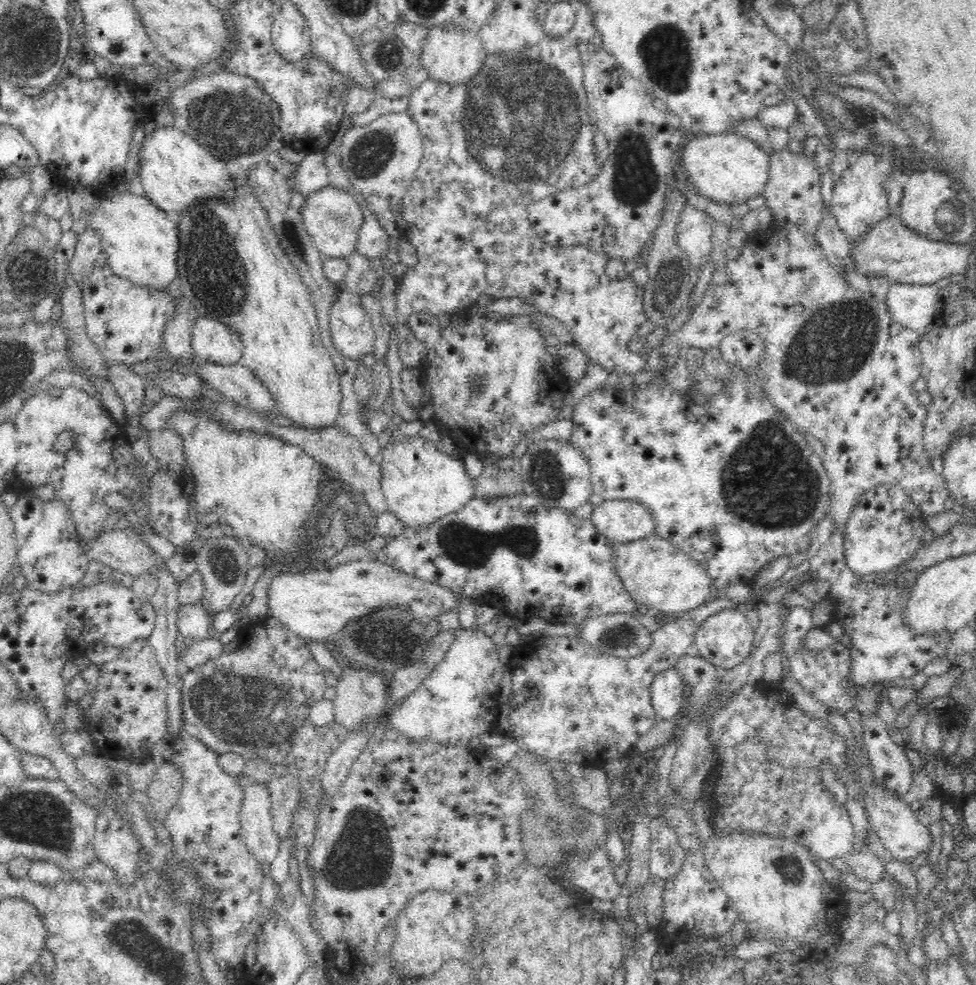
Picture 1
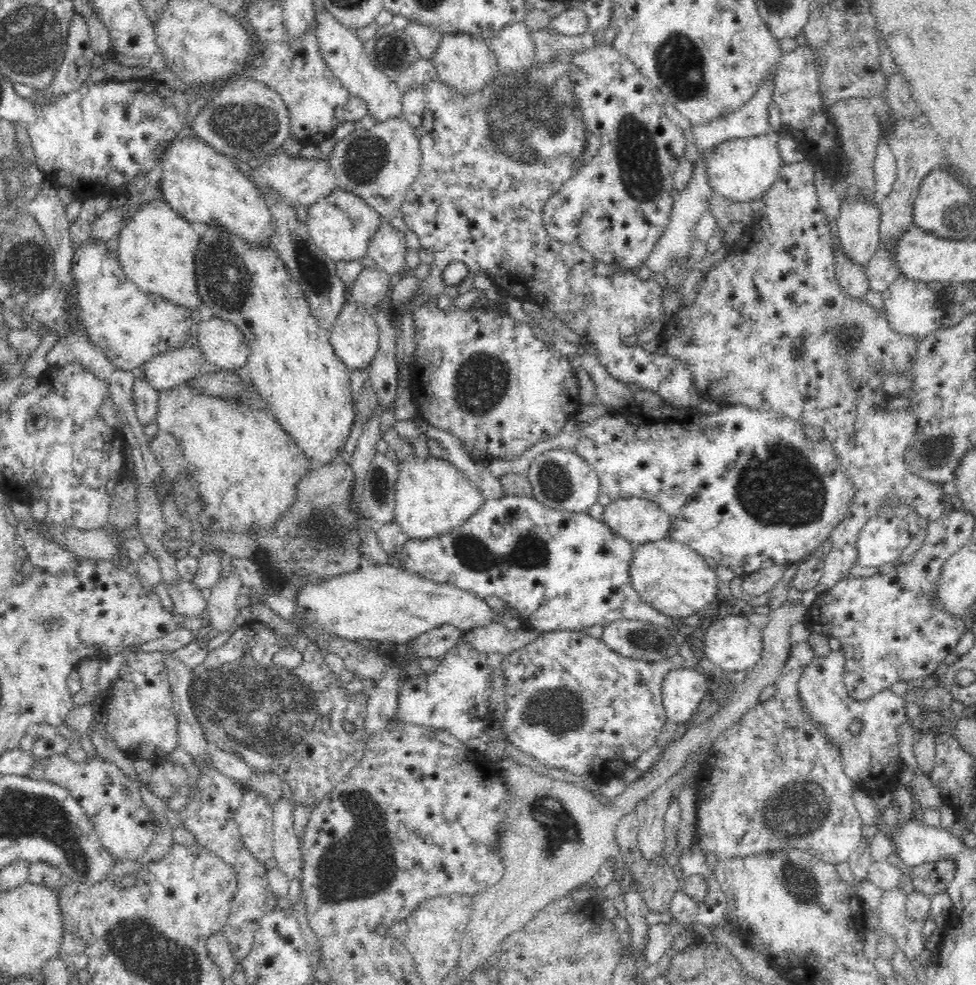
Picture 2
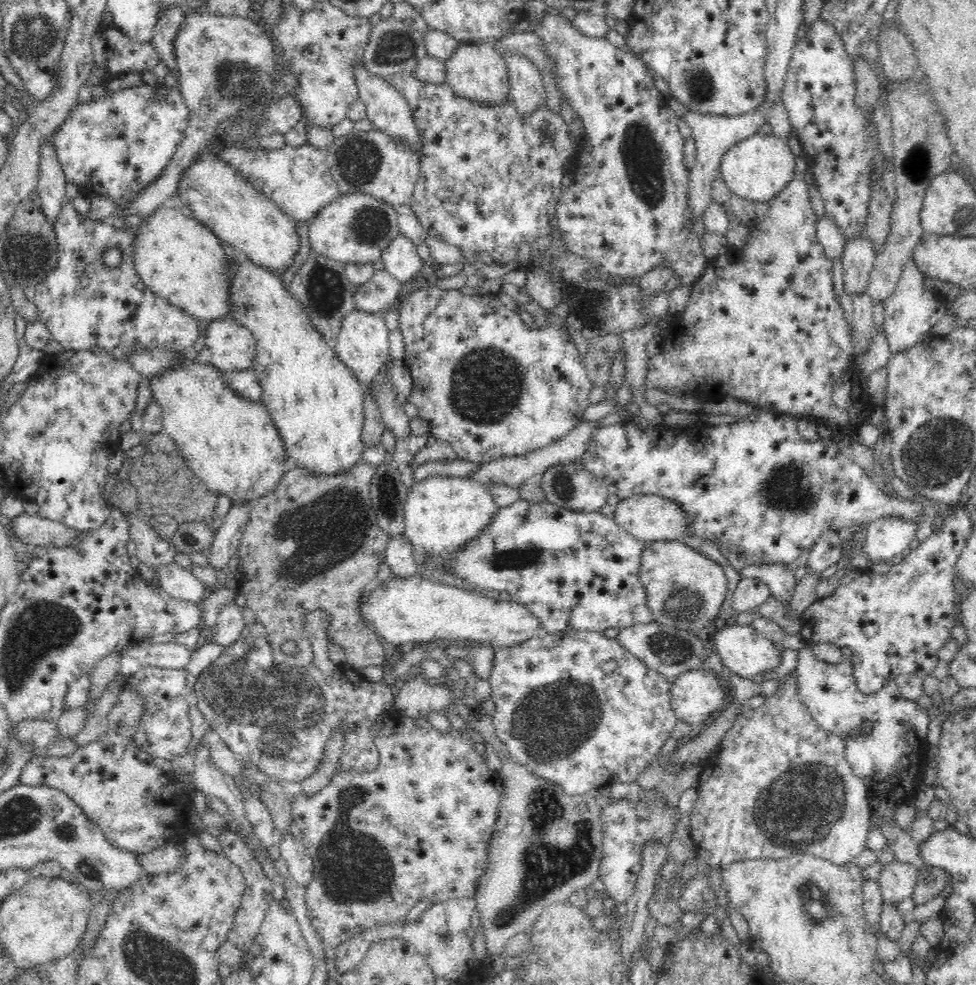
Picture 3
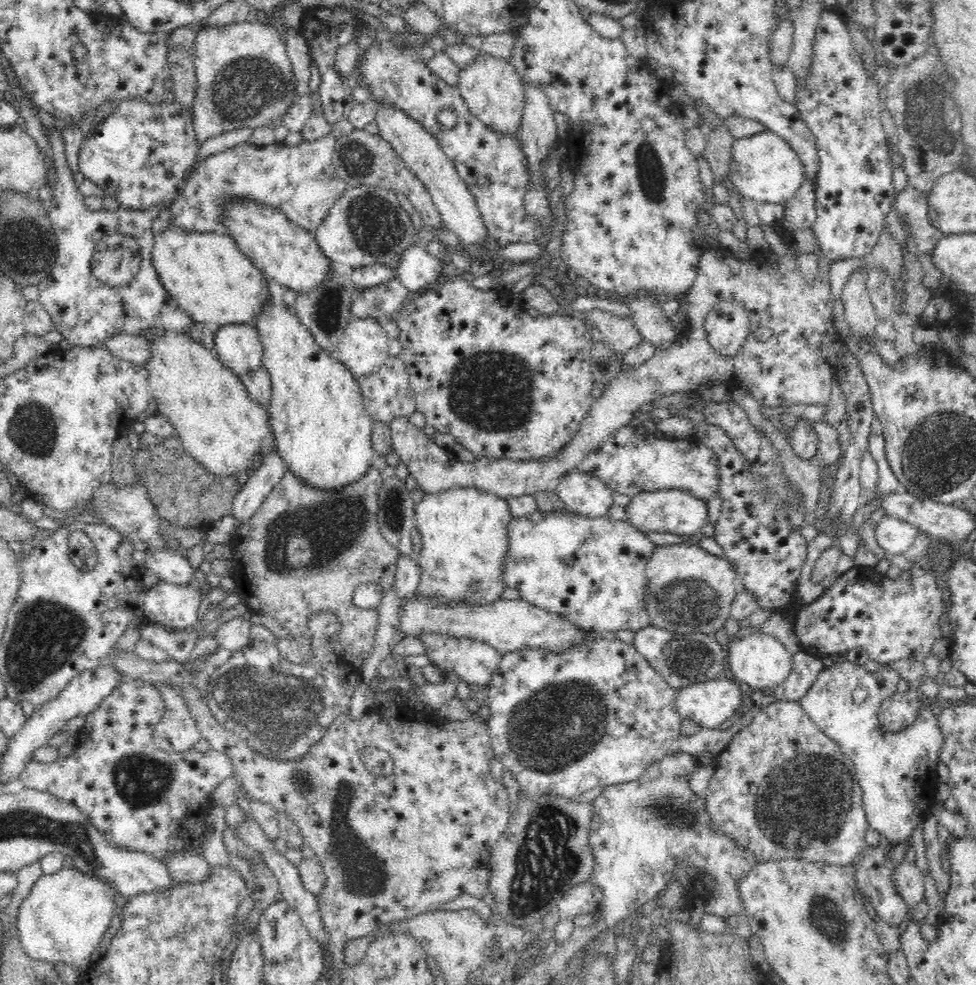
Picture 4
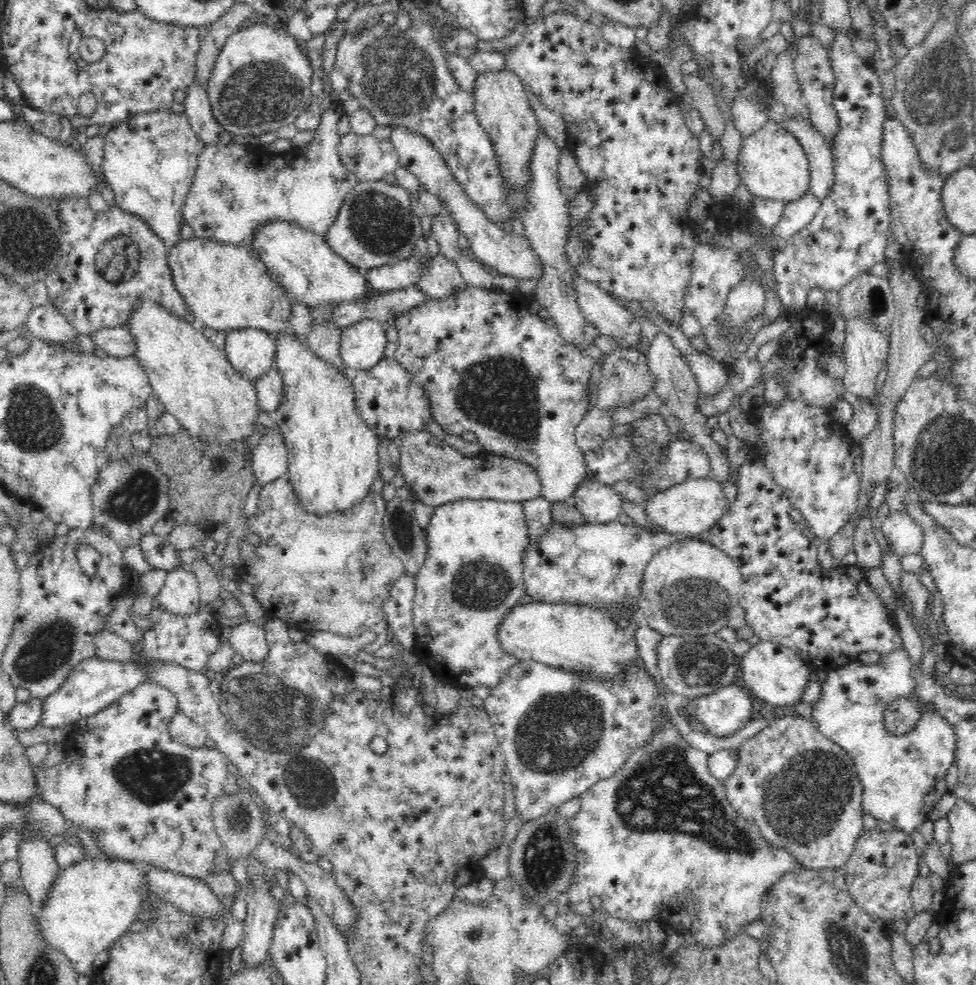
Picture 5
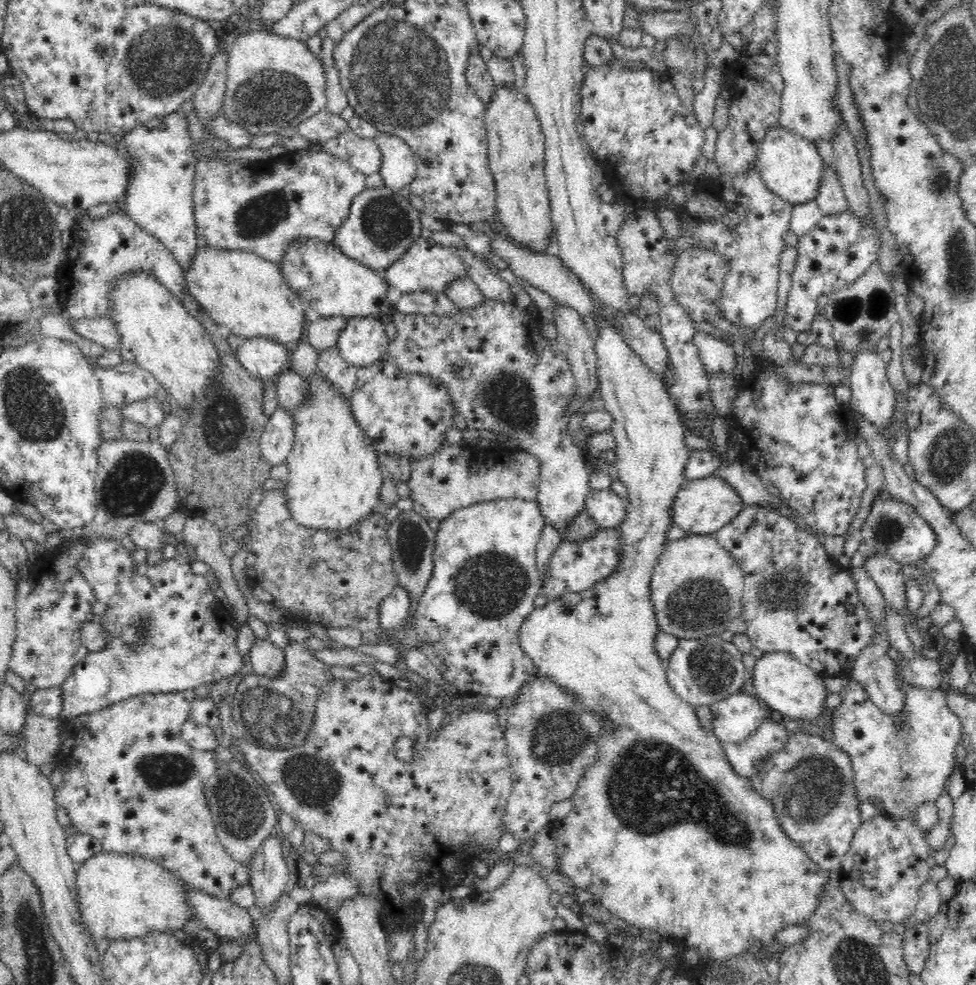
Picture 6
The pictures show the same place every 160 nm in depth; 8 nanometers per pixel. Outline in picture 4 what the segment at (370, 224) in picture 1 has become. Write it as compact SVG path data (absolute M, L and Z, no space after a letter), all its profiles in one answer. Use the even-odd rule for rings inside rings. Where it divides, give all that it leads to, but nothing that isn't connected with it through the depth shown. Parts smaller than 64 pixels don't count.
M410 246L399 255L397 279L412 293L424 292L437 285L442 263L438 257L427 254L423 247Z

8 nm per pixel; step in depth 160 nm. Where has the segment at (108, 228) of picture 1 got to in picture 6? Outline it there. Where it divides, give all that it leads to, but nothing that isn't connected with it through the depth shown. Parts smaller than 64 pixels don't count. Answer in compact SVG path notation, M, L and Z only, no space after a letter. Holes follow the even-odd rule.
M209 245L198 248L190 266L184 270L185 286L196 302L214 319L216 324L227 326L240 339L261 336L280 344L298 342L305 334L306 306L283 279L279 265L246 251L222 251Z

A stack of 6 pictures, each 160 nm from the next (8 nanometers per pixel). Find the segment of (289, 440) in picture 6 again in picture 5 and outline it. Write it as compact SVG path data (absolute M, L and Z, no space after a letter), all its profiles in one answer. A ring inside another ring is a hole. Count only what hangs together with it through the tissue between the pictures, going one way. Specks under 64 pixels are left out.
M277 426L264 430L255 441L253 449L252 471L255 484L264 487L278 478L287 475L289 461L288 449L282 433Z

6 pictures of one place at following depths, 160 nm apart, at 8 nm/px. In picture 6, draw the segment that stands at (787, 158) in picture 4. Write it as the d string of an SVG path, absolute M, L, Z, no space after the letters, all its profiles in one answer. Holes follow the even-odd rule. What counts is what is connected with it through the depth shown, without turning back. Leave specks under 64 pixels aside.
M780 123L766 131L757 148L753 164L766 188L793 205L816 198L823 170L826 168L826 164L812 140L784 129Z

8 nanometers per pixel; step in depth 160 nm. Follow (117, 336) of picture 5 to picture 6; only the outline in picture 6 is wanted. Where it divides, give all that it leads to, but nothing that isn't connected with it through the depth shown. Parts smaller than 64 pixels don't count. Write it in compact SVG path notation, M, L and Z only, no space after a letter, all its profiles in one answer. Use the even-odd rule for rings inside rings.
M110 316L104 318L82 318L73 320L68 317L74 331L80 336L103 346L107 351L112 352L120 346L120 331Z

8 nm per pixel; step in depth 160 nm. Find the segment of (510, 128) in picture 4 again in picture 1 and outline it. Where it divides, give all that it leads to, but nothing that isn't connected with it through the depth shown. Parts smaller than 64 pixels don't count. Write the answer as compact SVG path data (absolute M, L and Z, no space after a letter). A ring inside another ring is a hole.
M459 27L427 28L428 36L418 61L429 72L430 78L442 81L448 86L463 86L482 68L487 52L474 31L465 31Z

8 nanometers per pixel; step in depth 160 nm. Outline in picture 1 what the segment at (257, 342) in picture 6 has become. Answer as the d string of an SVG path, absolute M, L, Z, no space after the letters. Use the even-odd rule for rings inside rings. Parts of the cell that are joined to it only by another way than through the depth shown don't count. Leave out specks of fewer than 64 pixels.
M206 317L197 318L191 347L201 362L222 365L238 363L244 350L237 332L233 332L227 324Z

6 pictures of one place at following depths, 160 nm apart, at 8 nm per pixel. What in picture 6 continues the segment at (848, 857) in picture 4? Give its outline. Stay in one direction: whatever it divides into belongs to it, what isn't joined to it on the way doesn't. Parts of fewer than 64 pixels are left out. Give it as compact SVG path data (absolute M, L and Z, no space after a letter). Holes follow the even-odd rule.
M798 730L788 735L786 744L772 753L764 766L749 777L752 788L759 792L773 806L776 820L786 836L790 837L822 869L838 871L844 855L852 844L855 832L861 825L859 798L854 784L851 758L837 744L830 743L812 731Z

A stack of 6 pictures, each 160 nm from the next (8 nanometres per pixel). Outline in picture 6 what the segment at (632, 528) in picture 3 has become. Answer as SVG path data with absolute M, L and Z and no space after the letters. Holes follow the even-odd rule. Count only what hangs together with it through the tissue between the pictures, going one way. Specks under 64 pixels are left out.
M715 475L685 482L672 502L672 523L687 534L713 535L742 512L741 498L732 486Z

